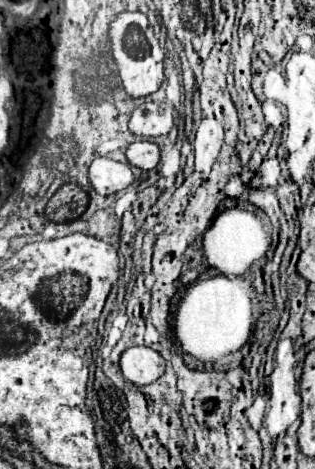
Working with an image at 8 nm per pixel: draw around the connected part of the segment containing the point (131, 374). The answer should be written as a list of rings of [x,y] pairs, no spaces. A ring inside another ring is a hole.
[[[129,347],[121,353],[119,367],[135,385],[149,385],[165,371],[165,359],[149,347]]]

